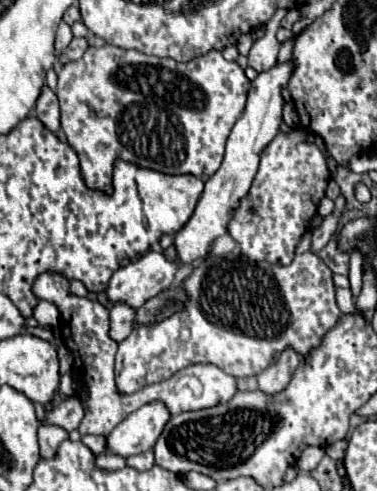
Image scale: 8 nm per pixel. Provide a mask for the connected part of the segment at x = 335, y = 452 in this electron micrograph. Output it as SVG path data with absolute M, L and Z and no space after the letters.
M343 439L343 441L337 441L337 443L329 445L325 451L327 451L327 455L329 455L331 459L335 459L335 461L343 459L343 457L345 457L345 451L347 451L347 439Z

